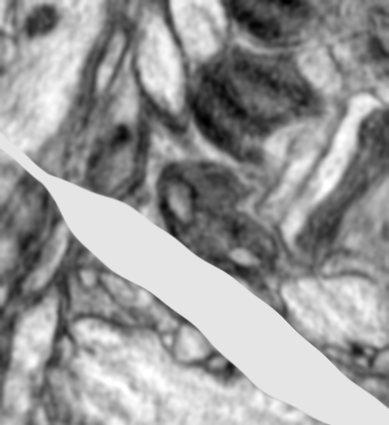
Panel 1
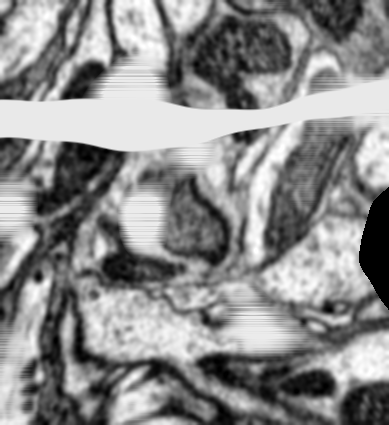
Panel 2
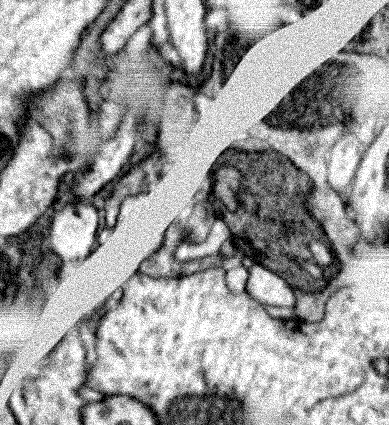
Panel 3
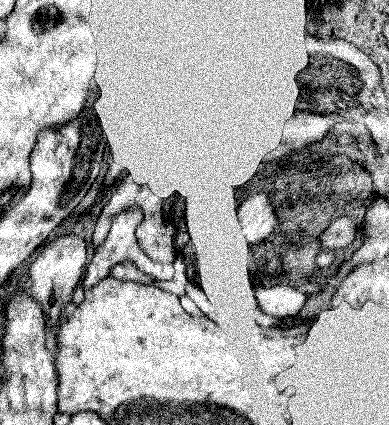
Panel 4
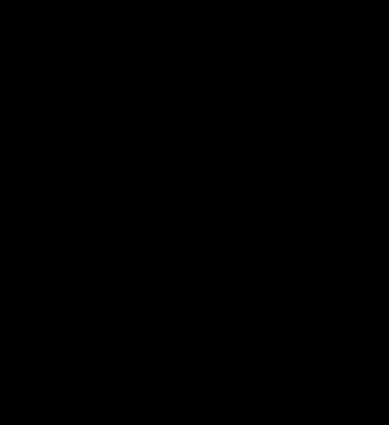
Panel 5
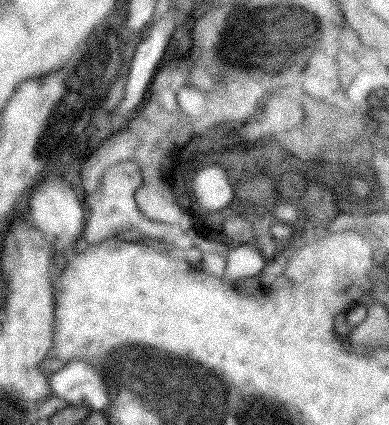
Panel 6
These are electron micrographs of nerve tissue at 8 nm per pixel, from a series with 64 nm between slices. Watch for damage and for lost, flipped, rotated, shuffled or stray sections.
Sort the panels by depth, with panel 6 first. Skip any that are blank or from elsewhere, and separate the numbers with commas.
6, 4, 3, 1, 2

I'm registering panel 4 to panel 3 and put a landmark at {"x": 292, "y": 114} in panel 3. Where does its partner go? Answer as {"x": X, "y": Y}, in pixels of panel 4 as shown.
{"x": 307, "y": 110}

